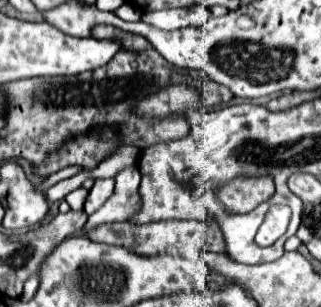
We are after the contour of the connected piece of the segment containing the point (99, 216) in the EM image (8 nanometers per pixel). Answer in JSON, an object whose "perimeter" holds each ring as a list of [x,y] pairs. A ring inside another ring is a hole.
{"perimeter":[[[136,164],[122,168],[116,174],[116,190],[112,198],[98,210],[94,212],[88,222],[84,224],[84,234],[94,230],[100,224],[106,222],[118,222],[124,218],[130,218],[138,208],[138,186],[140,186],[140,170]]]}

